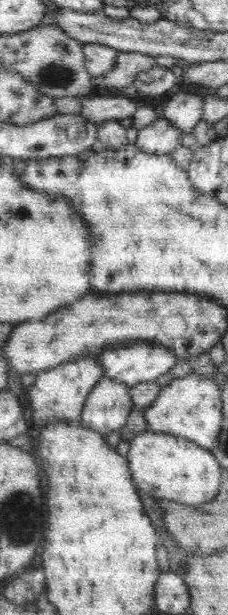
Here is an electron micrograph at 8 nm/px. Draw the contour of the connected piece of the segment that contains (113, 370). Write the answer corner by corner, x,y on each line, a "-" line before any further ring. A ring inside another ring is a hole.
147,342
111,348
100,354
97,360
99,360
101,368
103,368
103,376
123,382
128,387
133,387
132,385
144,381
156,380
160,375
170,372
178,361
173,350
161,344

